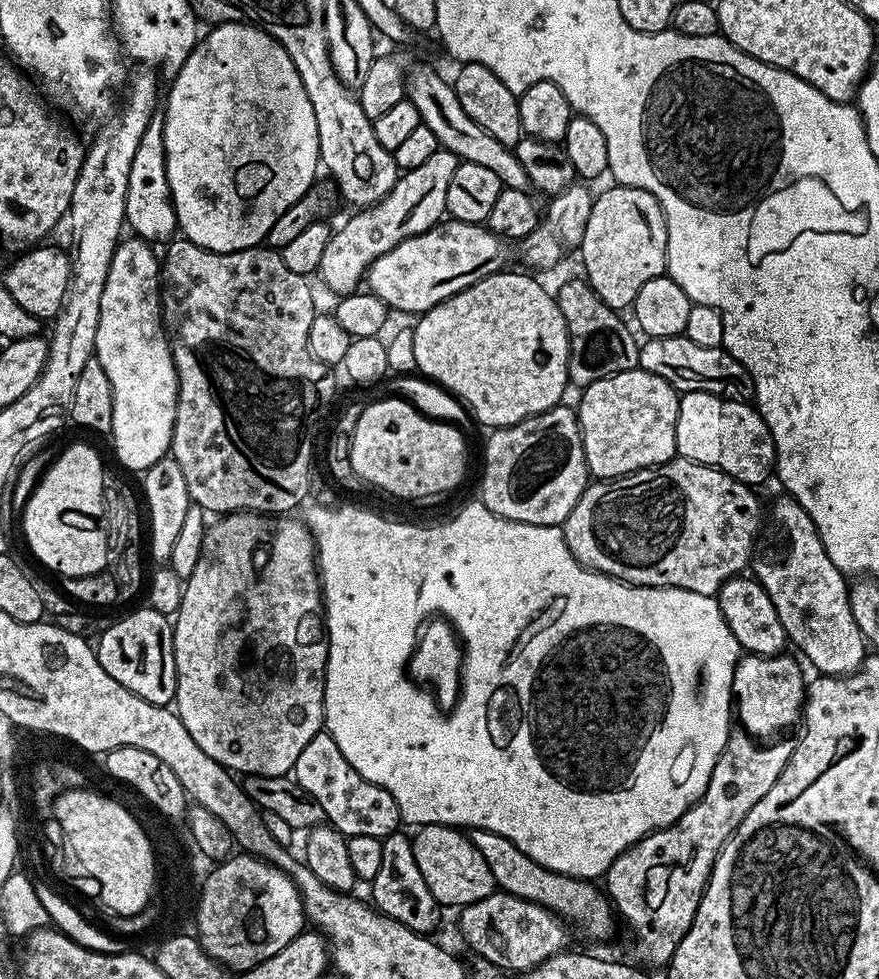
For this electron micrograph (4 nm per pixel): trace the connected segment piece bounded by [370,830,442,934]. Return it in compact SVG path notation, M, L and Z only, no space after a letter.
M400 830L394 831L382 840L382 867L370 882L370 888L372 888L370 900L376 911L394 918L394 922L402 922L402 926L415 932L432 934L440 924L442 905L434 898L434 894L430 894L430 886L426 886L426 881L422 878L422 870L418 870L418 862L414 862L412 836L408 834L403 836L402 833L403 831Z

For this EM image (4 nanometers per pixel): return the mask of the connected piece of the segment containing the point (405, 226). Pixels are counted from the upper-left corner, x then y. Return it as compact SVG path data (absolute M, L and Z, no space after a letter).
M435 152L428 161L422 162L422 166L409 168L397 175L386 198L368 208L353 211L353 216L341 228L337 227L330 242L326 242L326 250L322 253L318 269L321 282L335 294L351 294L361 287L368 275L368 267L382 258L382 254L394 250L398 242L417 236L441 223L448 211L446 189L450 186L450 178L457 163L453 152Z

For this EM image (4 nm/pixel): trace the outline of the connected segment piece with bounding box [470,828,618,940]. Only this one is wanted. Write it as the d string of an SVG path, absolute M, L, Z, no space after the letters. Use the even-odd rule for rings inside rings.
M473 828L470 839L478 854L486 858L486 866L490 866L490 874L494 874L497 889L509 892L523 900L529 900L549 908L555 916L560 917L565 925L577 928L588 940L608 940L616 932L618 916L614 911L607 895L596 889L595 883L586 880L576 880L572 876L563 876L557 872L546 870L534 862L514 842L502 838L502 834L490 834L490 830Z

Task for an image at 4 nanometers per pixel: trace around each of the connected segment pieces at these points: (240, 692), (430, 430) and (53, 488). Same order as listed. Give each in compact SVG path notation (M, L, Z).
M233 512L219 517L216 525L209 527L201 544L201 556L193 573L183 581L180 599L174 613L172 645L176 663L176 699L174 711L182 726L190 730L190 738L233 774L244 776L286 776L295 769L298 754L322 731L324 726L324 675L328 657L328 641L324 630L324 598L320 594L320 574L316 567L316 546L307 523L288 520L284 514L257 514Z
M376 398L373 404L364 404L352 431L350 468L366 483L404 500L440 496L458 487L468 472L468 444L463 434L454 424L424 416L404 398Z
M72 444L64 448L48 465L36 488L30 494L26 502L22 519L24 519L24 540L28 548L49 568L57 572L60 578L70 576L85 576L86 574L98 574L109 567L104 561L104 540L100 532L100 520L98 519L98 500L100 497L100 467L105 464L102 456L99 456L88 444Z

